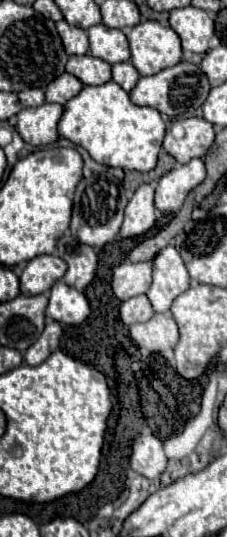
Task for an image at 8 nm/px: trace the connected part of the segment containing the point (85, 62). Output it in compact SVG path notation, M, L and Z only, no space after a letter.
M91 54L71 56L67 62L67 72L77 76L83 84L105 84L111 80L111 64Z

